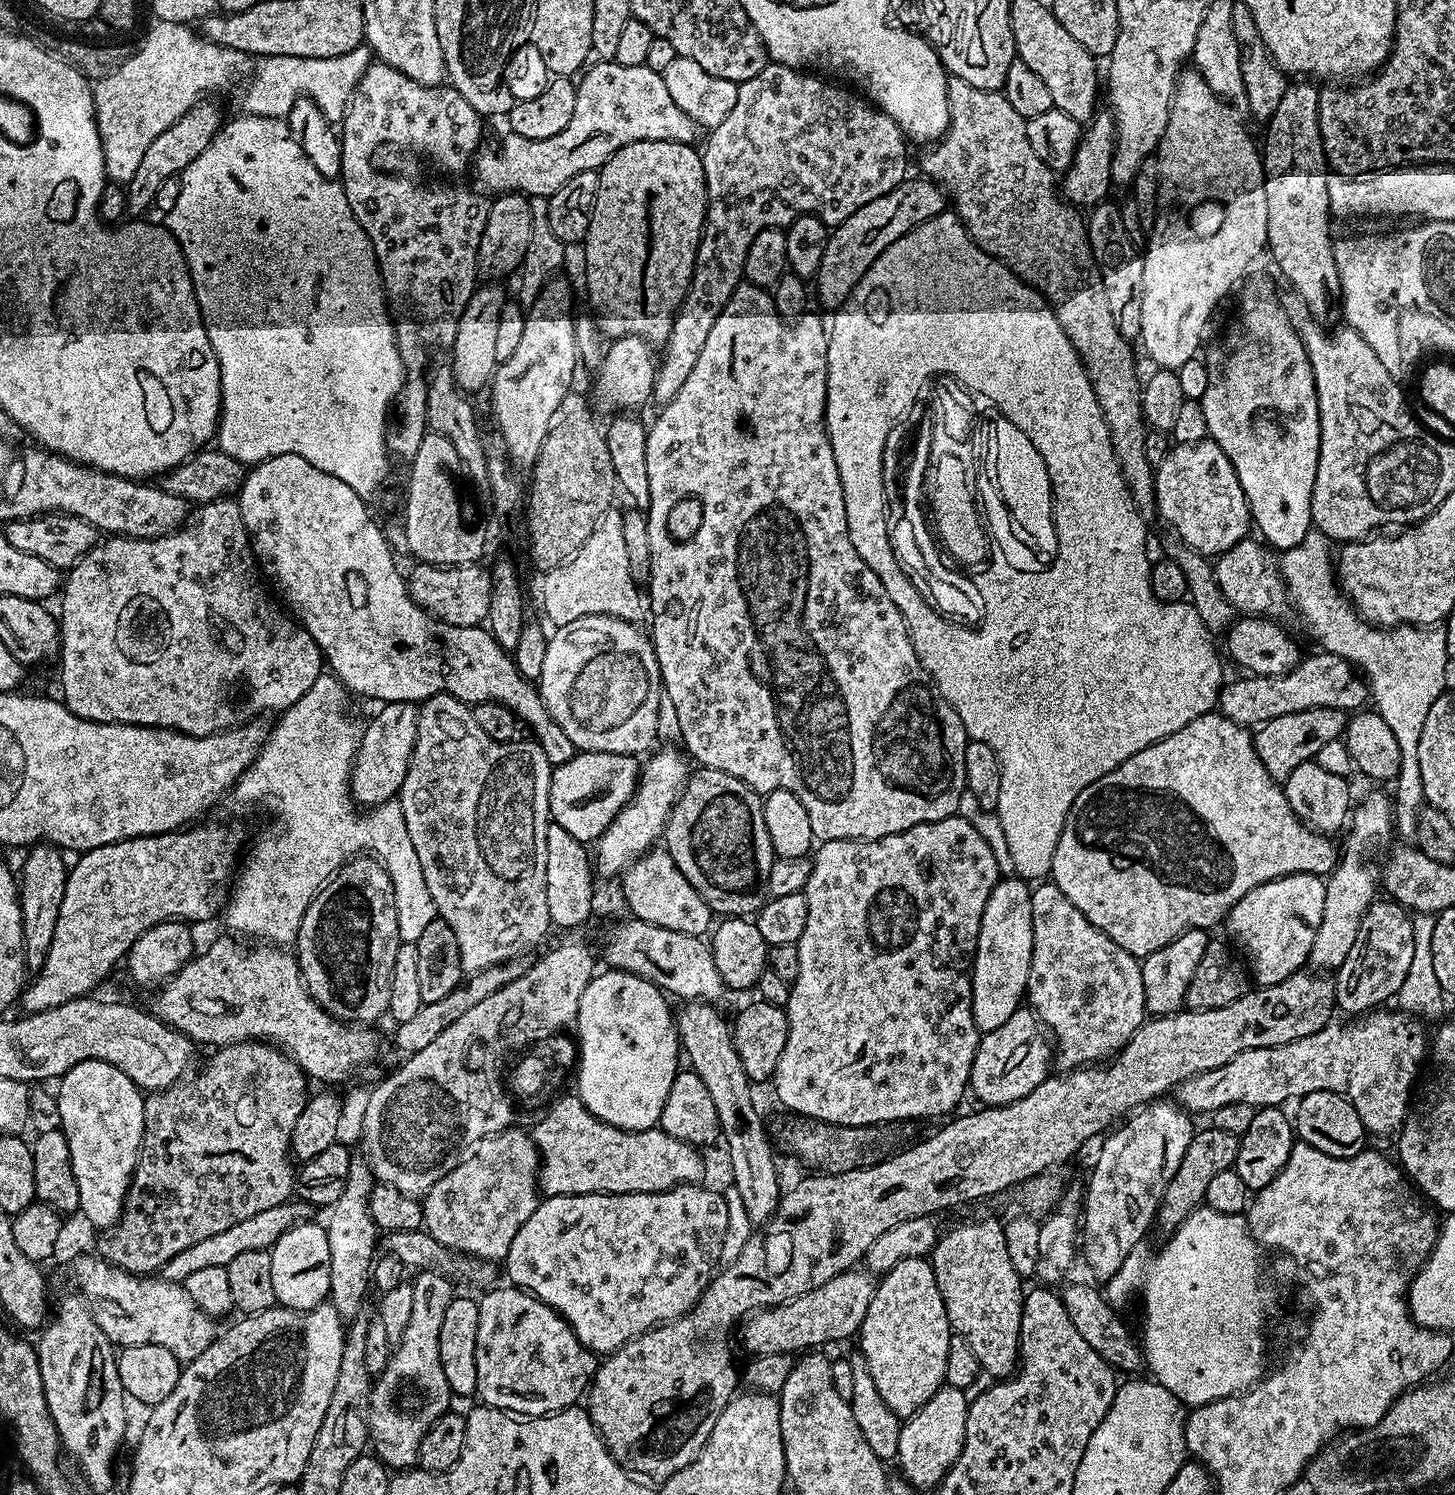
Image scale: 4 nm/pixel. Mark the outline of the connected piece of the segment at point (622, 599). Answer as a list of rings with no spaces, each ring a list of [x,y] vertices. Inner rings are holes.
[[[616,510],[604,512],[590,538],[586,538],[586,542],[572,555],[572,559],[547,573],[543,580],[545,589],[542,592],[542,606],[547,618],[553,623],[552,626],[556,628],[576,621],[579,617],[593,616],[594,613],[635,621],[641,604],[642,607],[644,604],[643,599],[642,602],[640,600],[641,591],[630,578],[630,561],[626,558],[626,546],[622,539],[622,515]]]

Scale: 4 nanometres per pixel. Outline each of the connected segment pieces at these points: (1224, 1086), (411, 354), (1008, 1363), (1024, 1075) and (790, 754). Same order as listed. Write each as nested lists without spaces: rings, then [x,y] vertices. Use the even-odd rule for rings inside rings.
[[[1388,1010],[1373,1011],[1357,1019],[1360,1020],[1357,1024],[1329,1023],[1306,1038],[1298,1038],[1289,1044],[1279,1044],[1276,1048],[1246,1050],[1214,1070],[1206,1070],[1202,1074],[1190,1077],[1189,1080],[1183,1080],[1179,1088],[1175,1089],[1175,1099],[1189,1113],[1211,1114],[1222,1106],[1230,1106],[1234,1102],[1257,1106],[1284,1106],[1287,1105],[1287,1100],[1295,1101],[1311,1092],[1338,1092],[1350,1101],[1354,1110],[1358,1110],[1358,1118],[1362,1118],[1369,1133],[1392,1131],[1395,1133],[1409,1115],[1408,1099],[1412,1096],[1412,1083],[1420,1072],[1420,1063],[1426,1060],[1426,1049],[1430,1040],[1429,1037],[1424,1037],[1424,1028],[1420,1025],[1423,1023],[1412,1022],[1416,1024],[1408,1025],[1399,1011],[1396,1011],[1397,1013],[1384,1011]]]
[[[379,62],[369,63],[362,74],[358,86],[352,91],[352,98],[344,110],[344,118],[338,128],[340,138],[340,157],[342,170],[338,183],[344,188],[346,202],[350,202],[350,210],[354,210],[354,218],[362,226],[362,230],[370,238],[372,249],[376,255],[376,263],[380,265],[380,279],[384,291],[389,297],[397,296],[400,300],[409,300],[408,308],[413,312],[412,320],[395,321],[396,345],[398,354],[404,363],[404,386],[402,394],[394,401],[394,424],[396,433],[387,437],[388,451],[393,457],[401,456],[404,462],[411,462],[414,454],[418,454],[418,445],[422,442],[428,428],[426,418],[427,379],[422,375],[424,368],[424,352],[431,348],[450,346],[454,342],[454,334],[458,330],[458,318],[462,318],[462,310],[466,310],[466,302],[476,293],[478,287],[478,265],[480,263],[480,243],[486,230],[486,218],[490,203],[487,195],[479,191],[471,192],[468,188],[423,188],[412,180],[403,180],[400,176],[387,176],[376,169],[372,155],[383,144],[393,144],[396,148],[409,148],[420,156],[429,156],[440,168],[448,172],[460,172],[469,167],[481,147],[480,135],[484,132],[485,121],[480,113],[458,94],[451,86],[433,86],[419,84],[414,78],[406,78],[394,66]]]
[[[972,1220],[969,1224],[954,1229],[949,1236],[941,1235],[930,1253],[930,1263],[953,1333],[961,1336],[970,1346],[970,1350],[978,1354],[978,1362],[987,1375],[988,1372],[992,1378],[1007,1378],[1013,1375],[1017,1371],[1020,1358],[1020,1327],[1026,1288],[1025,1285],[1020,1285],[1023,1284],[1022,1277],[1018,1270],[1014,1270],[1014,1262],[1010,1262],[1010,1250],[1006,1250],[1004,1224],[996,1220]]]
[[[1021,1006],[1010,1014],[1010,1018],[1006,1018],[1006,1022],[1002,1022],[1002,1026],[998,1026],[998,1030],[981,1035],[974,1062],[970,1066],[968,1088],[971,1095],[973,1092],[981,1100],[981,1105],[1013,1104],[1029,1096],[1041,1082],[1048,1079],[1048,1060],[1050,1064],[1053,1056],[1053,1045],[1042,1031],[1035,1012],[1031,1007]]]
[[[741,282],[741,284],[740,284],[740,285],[739,285],[739,286],[737,286],[737,287],[736,287],[736,289],[735,289],[735,290],[734,290],[734,294],[730,294],[730,302],[726,302],[726,306],[725,306],[725,307],[724,307],[724,312],[723,312],[723,313],[722,313],[722,314],[718,314],[718,322],[714,322],[714,326],[713,326],[713,327],[712,327],[712,329],[710,329],[710,335],[708,335],[708,337],[706,337],[706,346],[702,346],[702,354],[698,354],[698,362],[694,362],[694,370],[690,370],[690,378],[686,378],[686,383],[685,383],[685,384],[683,384],[683,385],[682,385],[682,390],[678,390],[678,394],[674,394],[674,398],[673,398],[673,399],[672,399],[672,400],[671,400],[671,402],[670,402],[670,403],[668,403],[668,404],[665,404],[665,405],[663,405],[663,407],[661,407],[661,408],[660,408],[660,409],[659,409],[659,411],[660,411],[660,413],[658,413],[658,414],[657,414],[657,416],[656,416],[656,421],[654,421],[654,422],[653,422],[653,424],[651,424],[651,423],[649,423],[649,424],[648,424],[648,425],[647,425],[647,429],[648,429],[648,437],[647,437],[647,438],[646,438],[646,474],[650,474],[650,502],[649,502],[649,503],[648,503],[648,507],[647,507],[647,509],[646,509],[646,515],[647,515],[647,518],[648,518],[648,529],[650,529],[650,530],[651,530],[651,531],[652,531],[652,533],[651,533],[651,534],[650,534],[650,578],[649,578],[649,579],[648,579],[648,583],[647,583],[647,585],[646,585],[646,592],[647,592],[647,591],[648,591],[648,592],[649,592],[649,594],[650,594],[650,602],[649,602],[649,598],[648,598],[648,608],[649,608],[649,604],[650,604],[650,608],[651,608],[651,610],[652,610],[652,614],[653,614],[653,616],[652,616],[652,632],[651,632],[651,631],[650,631],[650,639],[651,639],[651,641],[652,641],[652,648],[653,648],[653,649],[654,649],[654,650],[655,650],[655,652],[656,652],[656,661],[657,661],[657,662],[658,662],[658,666],[659,666],[659,667],[660,667],[660,683],[661,683],[661,685],[662,685],[662,692],[663,692],[663,695],[665,695],[665,696],[668,696],[668,697],[669,697],[669,698],[670,698],[670,702],[674,702],[674,710],[675,710],[675,712],[676,712],[676,713],[677,713],[677,714],[678,714],[678,726],[682,726],[682,734],[681,734],[681,735],[680,735],[680,740],[681,740],[681,741],[682,741],[682,745],[683,745],[683,744],[684,744],[684,748],[685,748],[685,749],[684,749],[684,748],[683,748],[683,751],[684,751],[684,752],[685,752],[685,753],[687,753],[687,755],[688,755],[688,756],[689,756],[689,757],[691,757],[691,759],[692,759],[692,760],[693,760],[693,761],[695,761],[695,760],[694,760],[694,759],[696,759],[696,760],[697,760],[697,761],[696,761],[696,762],[695,762],[695,763],[696,763],[696,764],[697,764],[697,765],[700,765],[700,766],[703,766],[703,767],[706,767],[706,768],[713,768],[713,769],[714,769],[714,770],[722,770],[722,771],[723,771],[723,772],[725,772],[725,773],[726,773],[726,774],[730,774],[730,775],[731,775],[731,776],[733,776],[733,777],[734,777],[734,778],[738,778],[738,779],[739,779],[739,780],[741,780],[741,782],[743,782],[743,784],[749,784],[749,785],[750,785],[750,787],[752,787],[752,789],[754,789],[754,791],[756,791],[756,792],[758,792],[758,793],[761,793],[761,794],[767,794],[767,793],[770,793],[770,792],[773,792],[773,791],[774,791],[774,790],[790,790],[790,794],[794,794],[794,798],[798,798],[798,802],[802,802],[802,806],[806,806],[806,814],[807,814],[807,815],[808,815],[808,817],[809,817],[809,818],[810,818],[810,830],[811,830],[811,831],[812,831],[812,834],[813,834],[813,837],[815,837],[815,839],[816,839],[816,840],[817,840],[817,841],[820,841],[820,842],[823,842],[823,841],[826,841],[826,840],[881,840],[881,839],[882,839],[882,838],[886,838],[886,837],[887,837],[887,836],[893,836],[893,835],[894,835],[894,834],[898,834],[898,833],[899,833],[899,832],[905,832],[905,831],[906,831],[906,830],[910,830],[910,829],[911,829],[911,828],[913,828],[913,827],[914,827],[914,826],[918,826],[918,825],[919,825],[919,824],[929,824],[929,823],[930,823],[930,822],[938,822],[938,821],[939,821],[939,820],[945,820],[945,818],[946,818],[946,817],[948,817],[948,816],[955,816],[955,815],[957,815],[957,813],[958,813],[958,802],[959,802],[959,801],[960,801],[960,799],[961,799],[961,798],[962,798],[962,794],[963,794],[963,793],[964,793],[964,792],[965,792],[965,791],[966,791],[966,746],[967,746],[967,745],[968,745],[968,741],[969,741],[969,739],[968,739],[968,732],[967,732],[967,730],[966,730],[966,729],[965,729],[965,728],[964,728],[964,727],[963,727],[963,726],[962,726],[962,718],[958,718],[958,714],[957,714],[957,713],[956,713],[956,712],[955,712],[955,711],[954,711],[954,710],[953,710],[953,708],[952,708],[952,707],[951,707],[951,706],[950,706],[950,702],[946,702],[946,698],[945,698],[945,697],[944,697],[944,695],[942,695],[942,694],[941,694],[941,692],[940,692],[940,691],[939,691],[939,690],[937,690],[937,688],[936,688],[936,684],[935,684],[935,682],[933,682],[933,681],[932,681],[932,675],[931,675],[931,674],[929,674],[929,672],[927,672],[927,671],[926,671],[926,669],[925,669],[925,668],[924,668],[924,667],[923,667],[923,666],[922,666],[922,662],[921,662],[921,661],[920,661],[920,659],[919,659],[919,658],[918,658],[918,654],[914,654],[914,642],[910,642],[910,634],[909,634],[909,633],[908,633],[908,627],[907,627],[907,626],[906,626],[906,622],[905,622],[905,621],[904,621],[904,619],[903,619],[903,618],[902,618],[902,610],[898,610],[898,606],[894,606],[894,602],[893,602],[893,601],[892,601],[892,599],[890,599],[890,594],[886,594],[886,586],[882,586],[882,582],[878,582],[878,574],[874,574],[874,570],[870,570],[870,566],[866,566],[866,562],[862,562],[862,558],[861,558],[861,557],[860,557],[860,555],[859,555],[859,554],[858,554],[858,550],[854,550],[854,542],[850,542],[850,534],[849,534],[849,533],[848,533],[848,527],[847,527],[847,526],[846,526],[846,498],[845,498],[845,497],[844,497],[844,495],[843,495],[843,494],[842,494],[842,478],[841,478],[841,477],[840,477],[840,475],[839,475],[839,474],[838,474],[838,462],[837,462],[837,461],[835,461],[835,460],[834,460],[834,450],[833,450],[833,449],[832,449],[832,447],[831,447],[831,446],[830,446],[830,438],[829,438],[829,437],[828,437],[828,427],[826,427],[826,425],[825,425],[825,424],[824,424],[824,411],[825,411],[825,410],[826,410],[826,402],[827,402],[827,401],[828,401],[828,374],[829,374],[829,371],[830,371],[830,339],[829,339],[829,337],[828,337],[828,329],[829,329],[829,325],[828,325],[828,324],[827,324],[827,323],[826,323],[826,320],[823,320],[823,318],[822,318],[822,317],[820,317],[820,316],[819,316],[819,314],[820,314],[820,315],[821,315],[821,313],[820,313],[820,312],[819,312],[819,311],[816,311],[816,312],[817,312],[817,313],[816,313],[816,312],[815,312],[815,311],[816,311],[816,310],[809,310],[809,311],[806,311],[806,312],[803,312],[803,313],[802,313],[802,314],[801,314],[801,315],[800,315],[800,316],[799,316],[799,318],[797,318],[797,319],[796,319],[796,320],[794,320],[794,321],[791,321],[791,322],[789,322],[789,321],[787,321],[787,320],[785,320],[785,319],[784,319],[784,317],[783,317],[783,316],[780,316],[780,315],[779,315],[779,314],[777,314],[777,312],[776,312],[776,307],[775,307],[775,306],[774,306],[774,302],[773,302],[773,301],[772,301],[772,293],[771,293],[771,291],[768,291],[768,290],[765,290],[765,289],[762,289],[762,288],[759,288],[759,287],[758,287],[758,286],[754,286],[754,285],[753,285],[753,284],[750,284],[750,283],[747,283],[747,282]],[[687,496],[693,496],[693,498],[694,498],[694,499],[696,499],[696,500],[700,500],[700,504],[701,504],[701,506],[702,506],[702,507],[704,507],[704,509],[702,509],[702,510],[701,510],[701,512],[700,512],[700,525],[698,525],[698,526],[697,526],[697,528],[696,528],[696,533],[694,533],[694,534],[693,534],[693,536],[692,536],[692,537],[690,537],[690,538],[689,538],[689,540],[675,540],[675,538],[674,538],[674,537],[672,537],[672,536],[671,536],[671,534],[670,534],[670,533],[668,533],[668,532],[667,532],[667,528],[668,528],[668,511],[670,511],[670,510],[671,510],[671,508],[672,508],[672,507],[674,507],[674,506],[675,506],[675,504],[676,504],[676,503],[678,503],[678,502],[679,502],[679,500],[684,500],[684,499],[686,499],[686,498],[687,498]]]

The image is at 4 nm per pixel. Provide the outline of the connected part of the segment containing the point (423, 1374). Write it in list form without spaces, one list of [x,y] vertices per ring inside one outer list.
[[[420,1270],[415,1273],[416,1280],[411,1281],[414,1294],[414,1307],[410,1310],[410,1323],[406,1326],[406,1334],[391,1349],[386,1366],[375,1377],[369,1394],[369,1420],[368,1430],[370,1444],[375,1455],[389,1469],[408,1470],[417,1463],[416,1455],[422,1444],[422,1438],[426,1438],[426,1430],[438,1422],[438,1418],[449,1411],[450,1402],[454,1397],[450,1386],[446,1382],[446,1374],[442,1374],[442,1358],[438,1354],[438,1334],[442,1330],[442,1318],[446,1315],[446,1306],[454,1299],[453,1281],[440,1272]]]

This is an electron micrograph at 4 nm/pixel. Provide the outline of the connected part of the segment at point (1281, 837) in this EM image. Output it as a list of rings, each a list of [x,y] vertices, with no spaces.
[[[1213,710],[1194,718],[1194,722],[1182,726],[1182,730],[1146,746],[1146,750],[1138,750],[1138,754],[1126,758],[1122,766],[1098,778],[1098,782],[1086,786],[1086,790],[1074,798],[1058,838],[1058,846],[1054,850],[1051,879],[1060,887],[1062,894],[1066,894],[1066,898],[1074,902],[1078,910],[1082,910],[1082,914],[1094,927],[1107,934],[1115,944],[1122,946],[1122,950],[1134,957],[1143,958],[1166,946],[1166,942],[1180,936],[1188,928],[1208,930],[1211,929],[1211,924],[1216,924],[1219,920],[1221,923],[1228,911],[1260,884],[1276,880],[1279,876],[1294,874],[1327,877],[1338,861],[1337,845],[1332,845],[1328,840],[1331,839],[1325,833],[1308,828],[1294,814],[1294,810],[1290,810],[1283,787],[1269,774],[1266,766],[1262,766],[1262,758],[1258,758],[1253,733],[1245,725],[1235,724],[1230,718]]]

